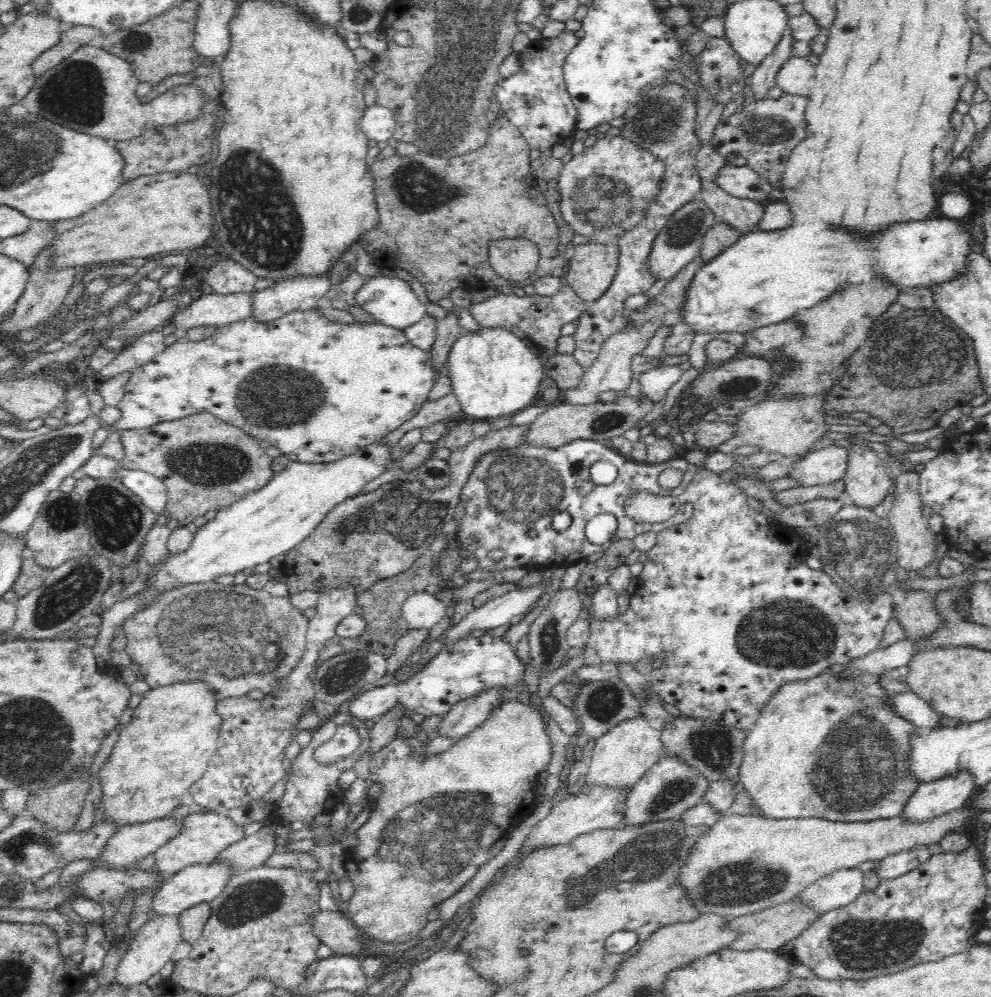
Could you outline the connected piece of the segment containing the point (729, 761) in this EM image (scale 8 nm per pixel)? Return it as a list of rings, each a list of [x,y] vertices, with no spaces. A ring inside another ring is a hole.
[[[680,714],[671,723],[663,725],[660,738],[663,742],[663,754],[668,758],[672,758],[672,756],[681,758],[688,766],[693,766],[696,771],[703,774],[710,783],[729,780],[735,784],[736,796],[731,804],[731,812],[764,817],[753,806],[749,795],[745,795],[744,788],[739,782],[739,770],[743,761],[744,741],[747,733],[738,727],[720,725],[710,719],[698,719],[690,715]]]

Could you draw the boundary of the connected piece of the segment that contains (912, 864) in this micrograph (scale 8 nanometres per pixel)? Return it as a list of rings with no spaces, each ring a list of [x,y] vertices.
[[[918,845],[910,850],[903,850],[878,862],[877,874],[882,880],[894,880],[902,874],[908,874],[928,862],[931,852],[926,845]]]

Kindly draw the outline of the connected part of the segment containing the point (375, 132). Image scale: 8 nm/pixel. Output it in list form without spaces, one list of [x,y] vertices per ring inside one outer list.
[[[374,104],[367,106],[361,118],[361,129],[369,140],[385,142],[395,133],[393,112],[385,106]]]

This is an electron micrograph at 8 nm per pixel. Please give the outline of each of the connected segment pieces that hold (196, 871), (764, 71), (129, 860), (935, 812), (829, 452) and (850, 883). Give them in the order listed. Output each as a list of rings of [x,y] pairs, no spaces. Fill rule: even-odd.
[[[211,863],[210,865],[193,865],[180,870],[171,878],[165,879],[160,890],[156,892],[154,900],[152,900],[152,909],[159,916],[179,915],[181,912],[192,906],[197,906],[202,903],[210,903],[214,898],[218,898],[230,877],[234,875],[232,867],[226,863]]]
[[[789,26],[784,30],[780,43],[772,54],[768,55],[749,76],[749,90],[753,93],[756,101],[768,98],[770,88],[776,86],[776,78],[780,67],[793,56],[793,45],[795,39],[792,37],[792,28]]]
[[[163,817],[150,822],[121,826],[108,839],[104,854],[96,861],[114,868],[136,866],[179,833],[183,818]]]
[[[956,772],[932,782],[920,783],[904,804],[901,817],[905,822],[920,824],[958,810],[966,806],[974,787],[975,782],[969,772]]]
[[[828,446],[806,454],[800,462],[794,462],[789,477],[800,487],[818,486],[843,479],[848,466],[848,448]]]
[[[858,868],[836,870],[816,880],[796,898],[822,917],[829,910],[855,902],[864,892],[864,882],[864,874]]]

